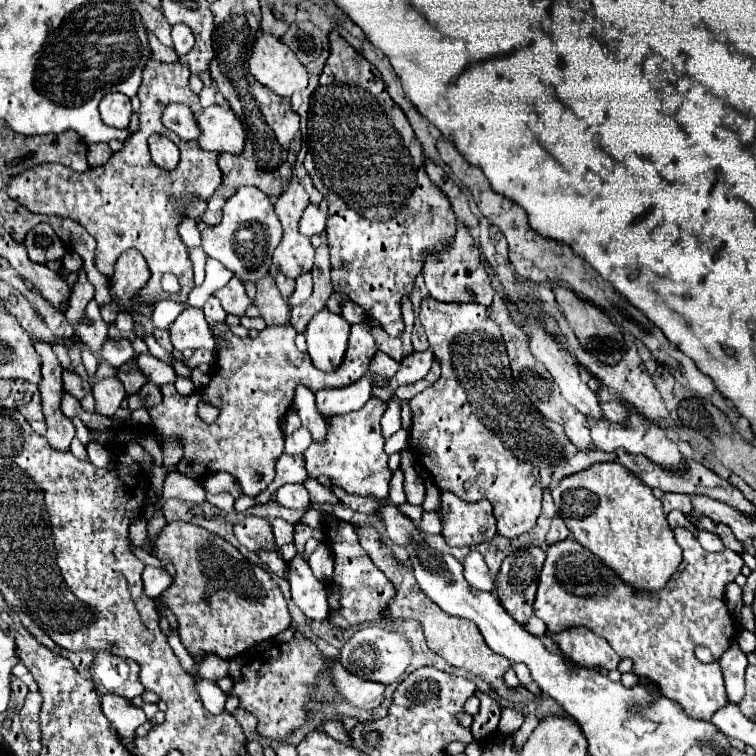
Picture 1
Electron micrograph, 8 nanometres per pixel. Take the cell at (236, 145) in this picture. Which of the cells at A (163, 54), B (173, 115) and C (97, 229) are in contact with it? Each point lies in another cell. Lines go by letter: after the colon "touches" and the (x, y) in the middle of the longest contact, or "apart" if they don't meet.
A: apart
B: touches (198, 124)
C: touches (206, 149)

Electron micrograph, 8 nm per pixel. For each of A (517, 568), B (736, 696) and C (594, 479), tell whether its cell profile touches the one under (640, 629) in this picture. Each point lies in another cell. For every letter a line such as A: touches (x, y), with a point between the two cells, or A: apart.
A: touches (538, 581)
B: touches (723, 674)
C: touches (618, 572)

